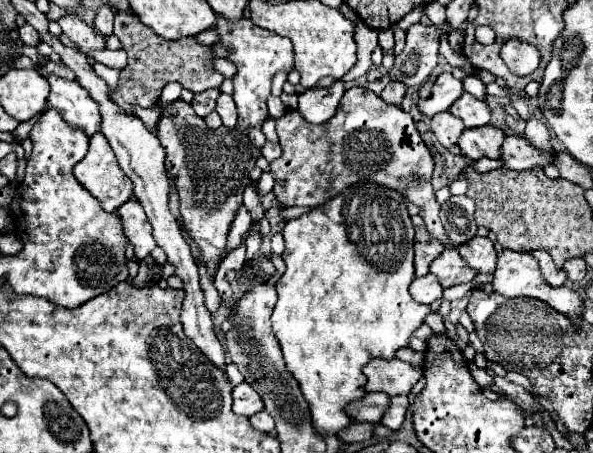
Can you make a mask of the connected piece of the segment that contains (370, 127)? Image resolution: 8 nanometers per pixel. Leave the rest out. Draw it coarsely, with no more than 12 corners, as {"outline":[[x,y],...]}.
{"outline":[[365,87],[331,121],[277,119],[283,207],[361,181],[405,193],[433,157],[413,117]]}

